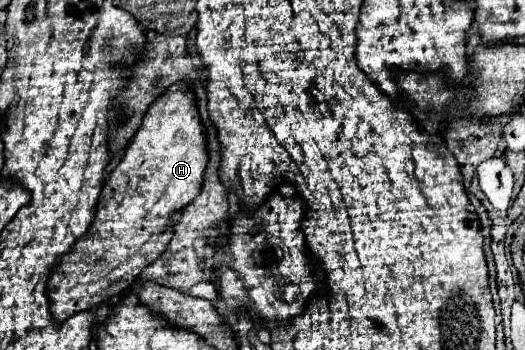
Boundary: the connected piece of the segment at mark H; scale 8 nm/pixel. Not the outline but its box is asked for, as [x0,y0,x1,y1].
[47,83,209,321]

